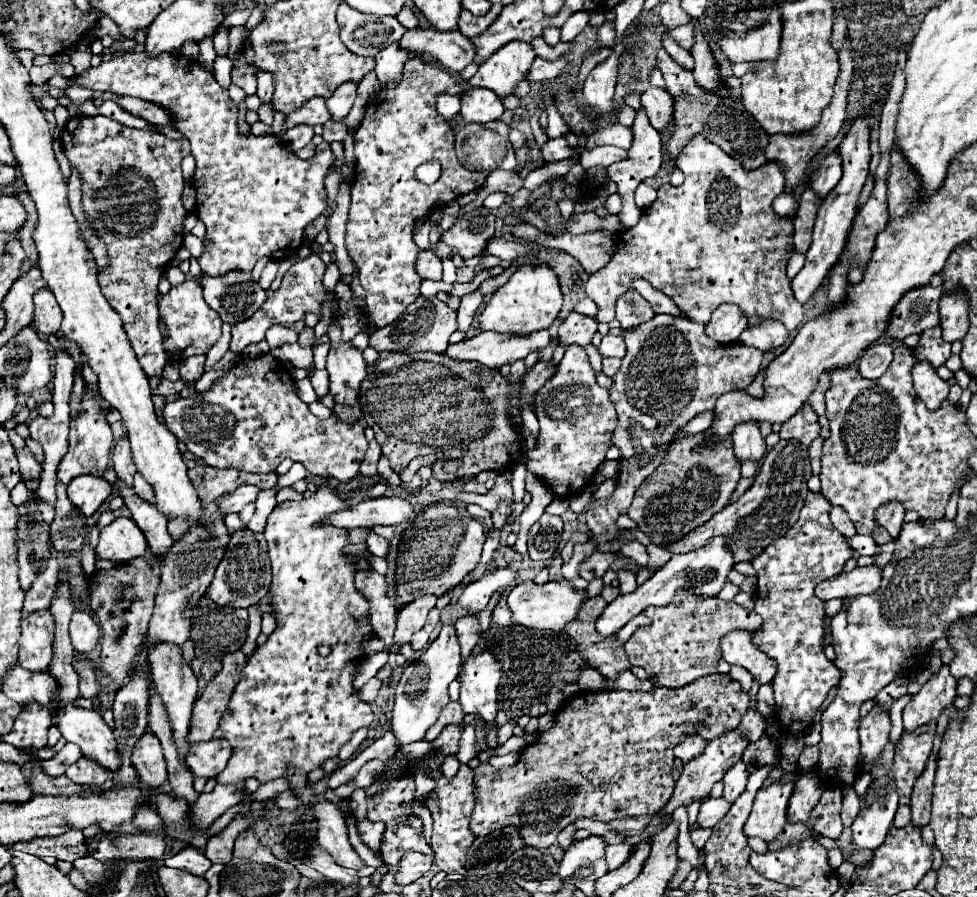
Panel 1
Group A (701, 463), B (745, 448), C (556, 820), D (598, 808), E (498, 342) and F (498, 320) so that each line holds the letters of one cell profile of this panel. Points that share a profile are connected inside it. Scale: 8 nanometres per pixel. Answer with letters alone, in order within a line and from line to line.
A
B
C D
E
F

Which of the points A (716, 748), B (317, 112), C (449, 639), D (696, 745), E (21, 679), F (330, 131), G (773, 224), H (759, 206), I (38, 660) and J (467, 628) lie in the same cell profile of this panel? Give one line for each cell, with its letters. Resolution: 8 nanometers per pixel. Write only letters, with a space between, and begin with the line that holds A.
A
B
C
D
E
F
G H
I
J

